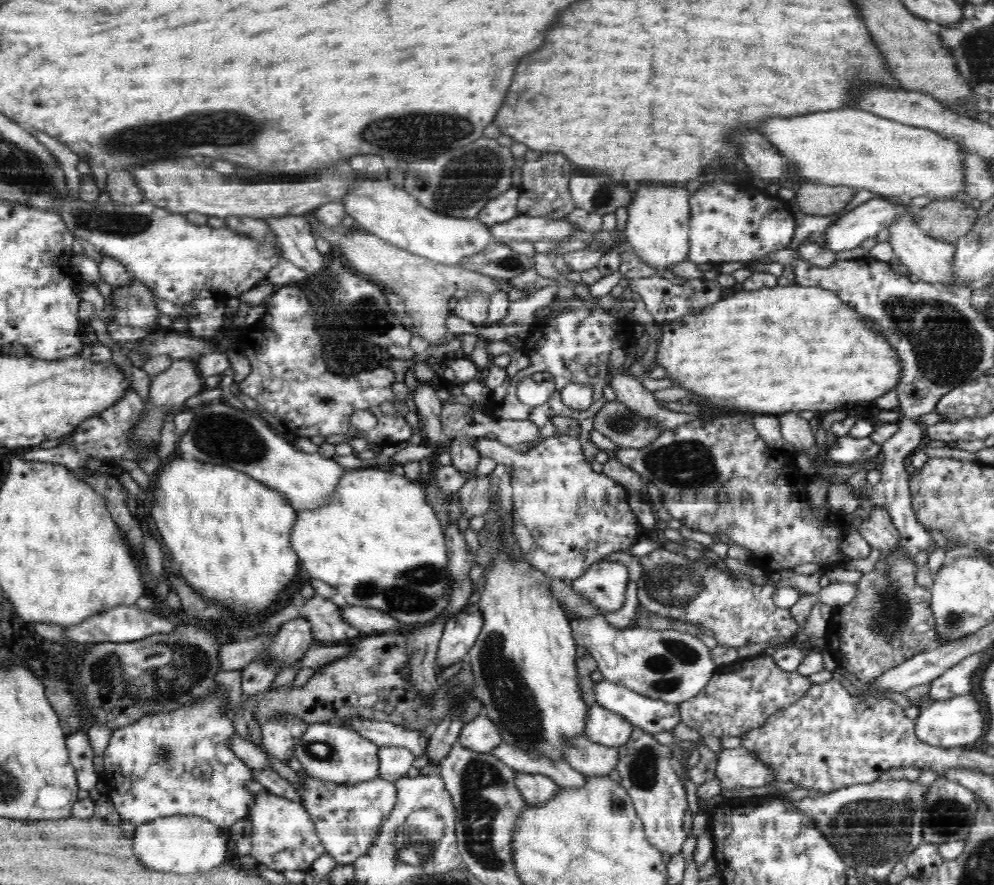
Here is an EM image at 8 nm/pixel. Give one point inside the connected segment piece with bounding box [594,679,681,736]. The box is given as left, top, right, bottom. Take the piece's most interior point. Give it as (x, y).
(653, 716)

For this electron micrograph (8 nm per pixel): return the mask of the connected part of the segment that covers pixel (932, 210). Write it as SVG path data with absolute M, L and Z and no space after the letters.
M960 200L932 201L927 206L918 208L917 224L934 239L955 244L968 235L974 226L976 212L962 204Z

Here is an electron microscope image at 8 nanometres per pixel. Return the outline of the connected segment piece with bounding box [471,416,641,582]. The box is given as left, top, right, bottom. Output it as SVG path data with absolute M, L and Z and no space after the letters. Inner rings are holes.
M567 416L552 418L556 434L544 438L528 449L504 446L496 439L473 437L473 448L482 457L488 457L496 464L510 468L512 483L512 506L514 506L515 538L528 561L550 579L571 582L584 574L592 563L607 559L614 552L626 551L641 539L638 533L638 518L628 503L629 493L620 484L602 473L599 468L586 460L579 441L579 424Z

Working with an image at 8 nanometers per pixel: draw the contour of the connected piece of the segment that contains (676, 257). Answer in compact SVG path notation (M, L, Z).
M642 181L635 185L636 190L630 199L628 221L626 224L626 240L634 249L634 256L656 269L658 274L670 277L667 269L675 264L688 261L689 254L689 223L691 197L686 185L668 186L651 181Z

